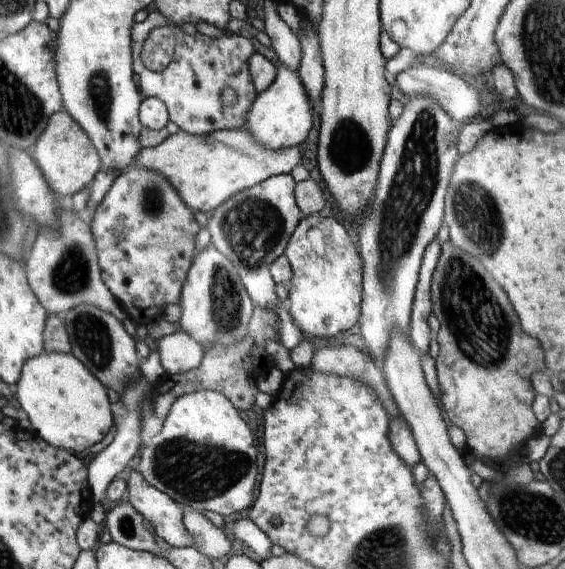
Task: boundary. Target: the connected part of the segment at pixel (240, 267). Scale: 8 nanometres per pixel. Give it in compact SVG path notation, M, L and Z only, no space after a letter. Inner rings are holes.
M291 174L273 175L261 183L229 197L225 203L221 203L217 209L213 209L207 220L207 229L211 233L211 245L216 247L217 251L221 251L225 257L229 257L229 261L235 265L239 279L241 279L241 283L245 286L245 291L249 294L254 305L269 307L277 313L277 343L289 352L301 345L305 335L297 327L293 317L289 315L286 303L275 294L276 283L272 278L270 267L277 257L285 253L290 237L303 217L301 210L297 207L297 201L295 201L295 185L296 181Z

